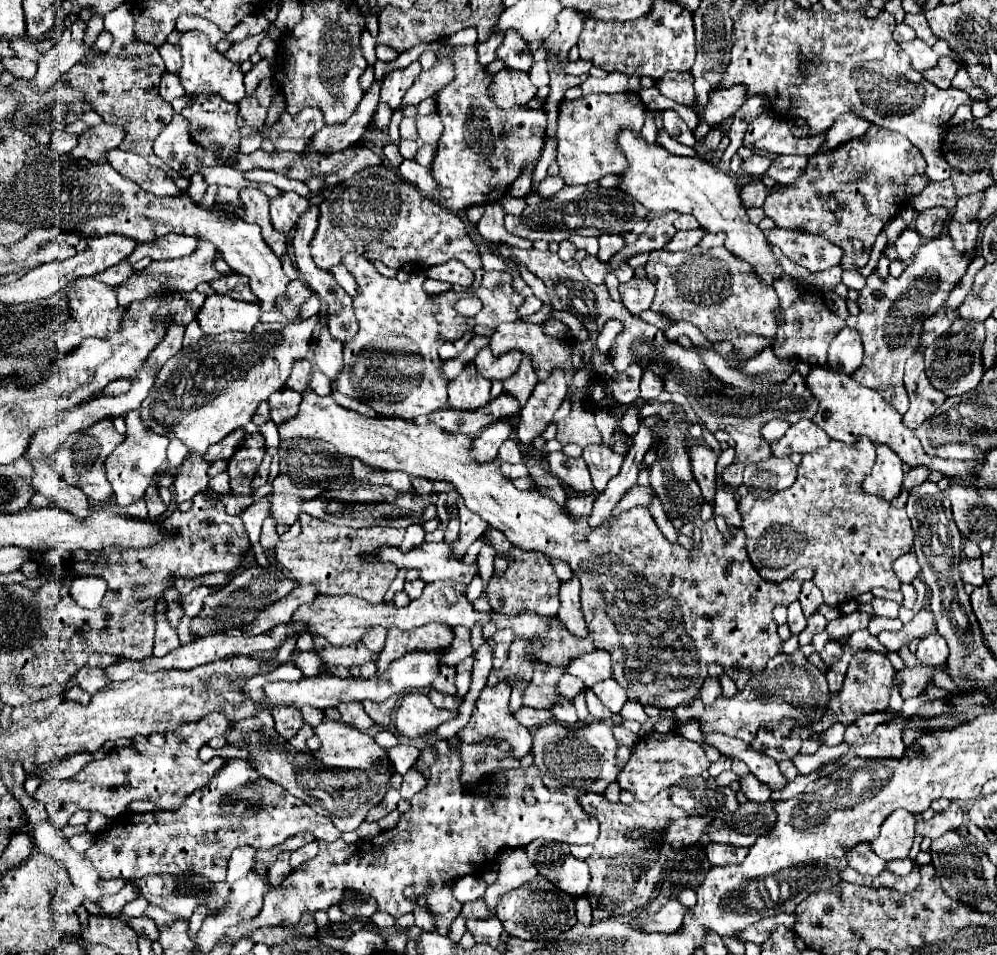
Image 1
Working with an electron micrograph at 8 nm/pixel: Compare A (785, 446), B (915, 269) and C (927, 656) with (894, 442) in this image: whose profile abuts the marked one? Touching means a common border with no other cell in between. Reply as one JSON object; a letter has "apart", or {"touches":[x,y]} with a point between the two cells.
{"A":{"touches":[821,429]},"B":{"touches":[878,393]},"C":"apart"}

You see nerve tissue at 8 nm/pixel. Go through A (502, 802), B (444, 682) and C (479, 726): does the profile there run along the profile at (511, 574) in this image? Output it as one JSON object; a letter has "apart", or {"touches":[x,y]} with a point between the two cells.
{"A":"apart","B":"apart","C":"apart"}

